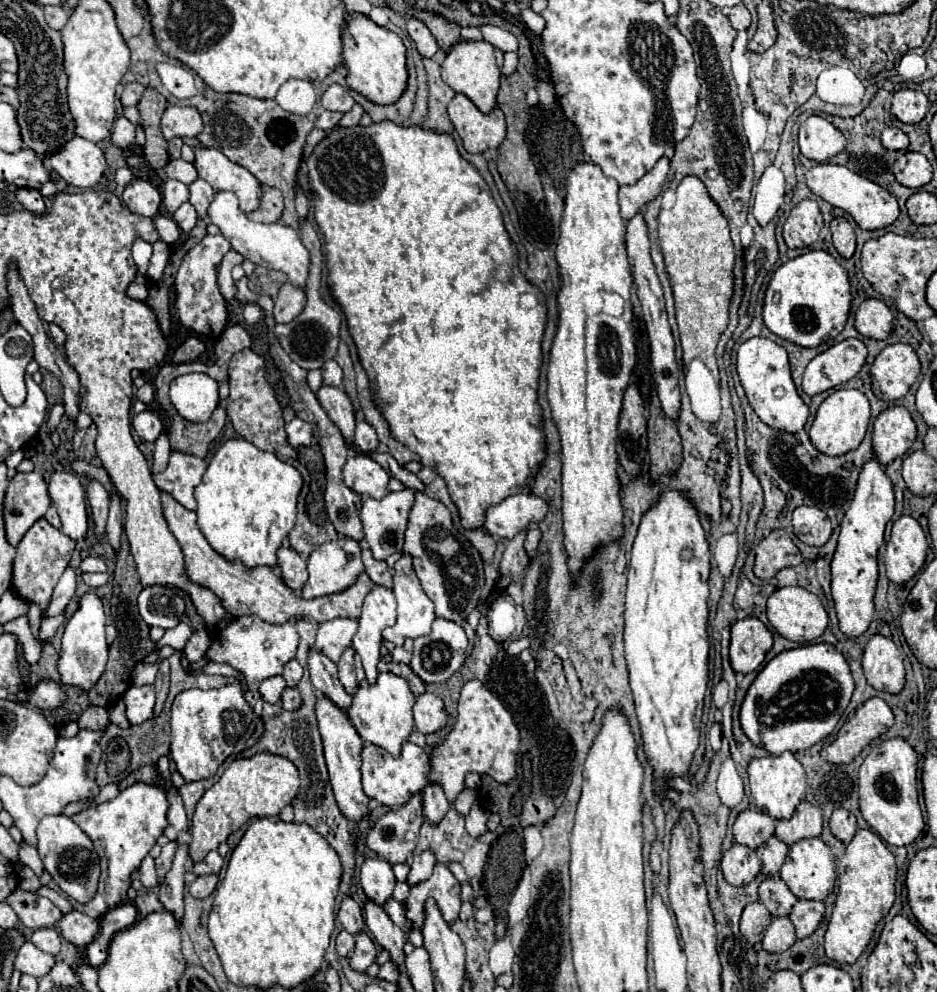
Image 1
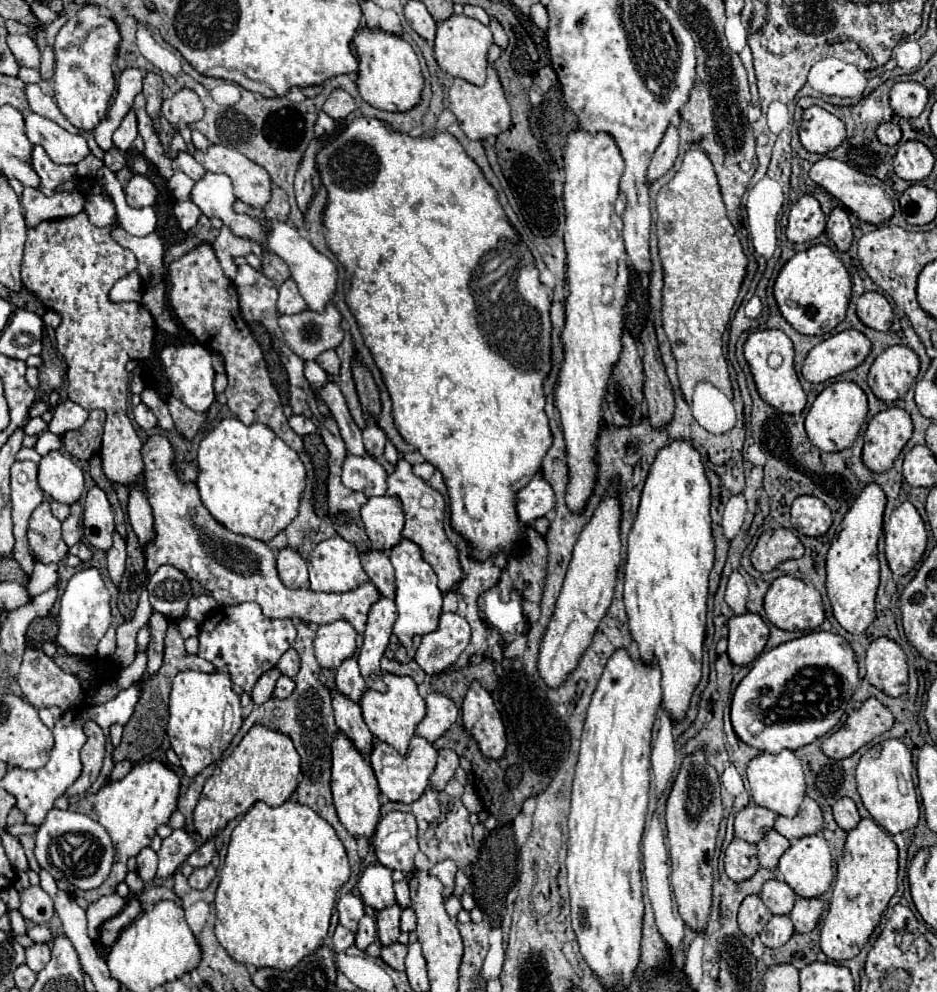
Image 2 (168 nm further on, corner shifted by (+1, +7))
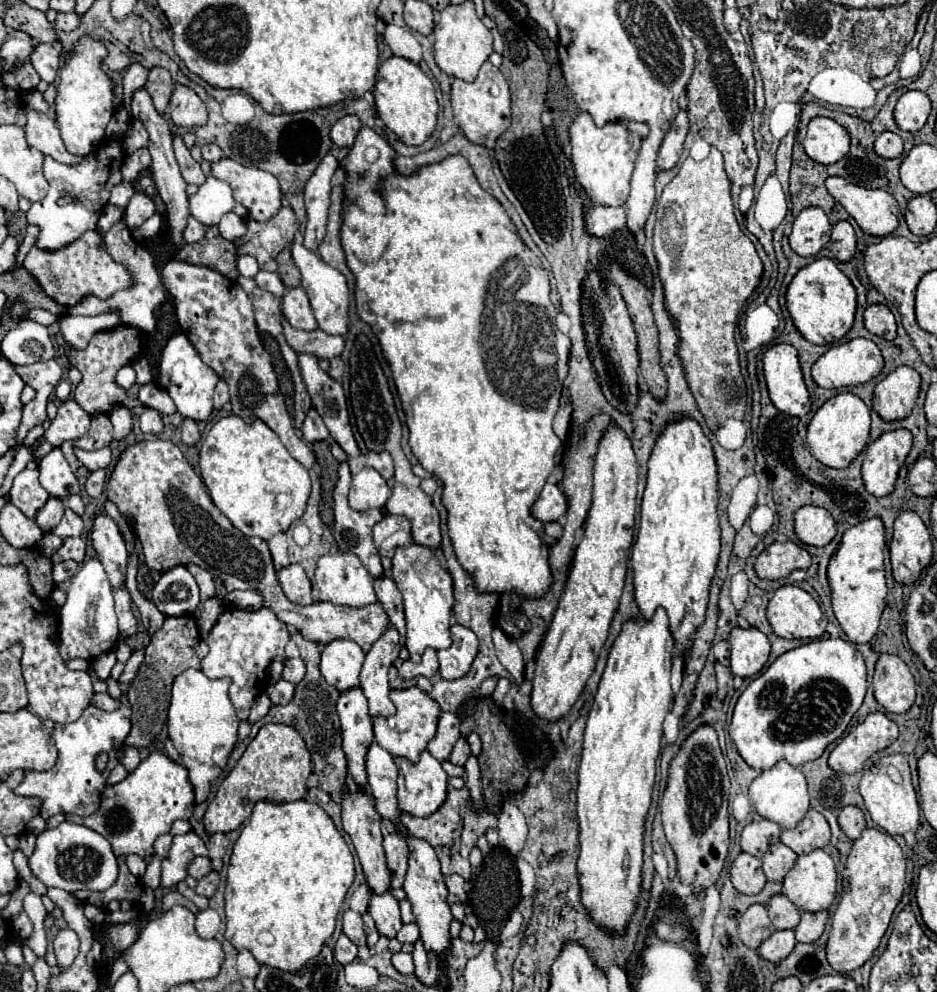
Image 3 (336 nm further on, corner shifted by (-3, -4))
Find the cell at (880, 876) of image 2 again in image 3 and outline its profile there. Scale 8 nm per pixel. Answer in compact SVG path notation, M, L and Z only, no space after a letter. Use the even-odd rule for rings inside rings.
M865 828L861 838L853 842L841 884L843 884L843 894L831 918L827 960L833 970L845 974L861 968L877 950L889 926L891 914L903 896L905 854L901 846L883 830Z

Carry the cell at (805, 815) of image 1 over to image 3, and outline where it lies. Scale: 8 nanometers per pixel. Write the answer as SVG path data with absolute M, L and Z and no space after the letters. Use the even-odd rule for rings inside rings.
M809 808L807 816L793 830L781 832L781 842L789 846L795 854L807 854L815 848L825 848L829 844L831 832L823 814Z

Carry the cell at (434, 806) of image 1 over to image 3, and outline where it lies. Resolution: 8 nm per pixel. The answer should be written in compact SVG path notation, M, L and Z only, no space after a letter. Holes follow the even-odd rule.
M459 738L457 744L455 744L455 748L453 748L453 752L451 752L449 762L451 764L457 764L457 766L465 766L465 762L467 762L469 756L471 756L471 750L469 750L467 740L465 738Z

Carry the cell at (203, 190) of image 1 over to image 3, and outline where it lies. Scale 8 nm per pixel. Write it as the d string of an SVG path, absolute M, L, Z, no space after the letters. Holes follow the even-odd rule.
M175 138L175 140L173 140L173 148L175 148L175 158L177 158L179 166L181 166L181 174L183 174L185 182L187 182L187 184L201 186L201 184L207 180L207 176L201 172L199 164L191 158L191 154L189 154L189 150L185 148L183 140L181 140L181 138Z

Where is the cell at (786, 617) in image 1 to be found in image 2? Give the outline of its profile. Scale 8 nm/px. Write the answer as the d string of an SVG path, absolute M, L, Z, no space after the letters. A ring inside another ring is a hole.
M789 575L777 577L769 587L765 613L775 627L785 631L813 631L825 619L819 591Z

